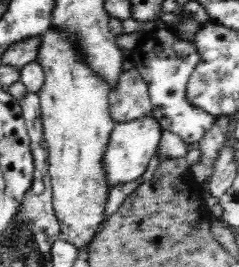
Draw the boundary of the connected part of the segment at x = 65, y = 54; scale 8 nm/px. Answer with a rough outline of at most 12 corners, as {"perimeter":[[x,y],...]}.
{"perimeter":[[68,27],[40,38],[40,109],[61,237],[103,220],[112,86]]}

